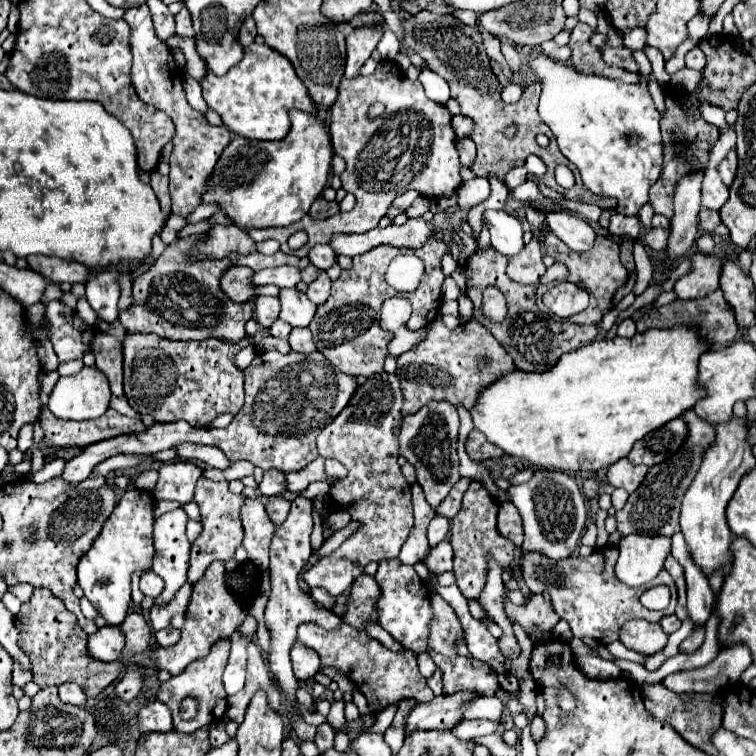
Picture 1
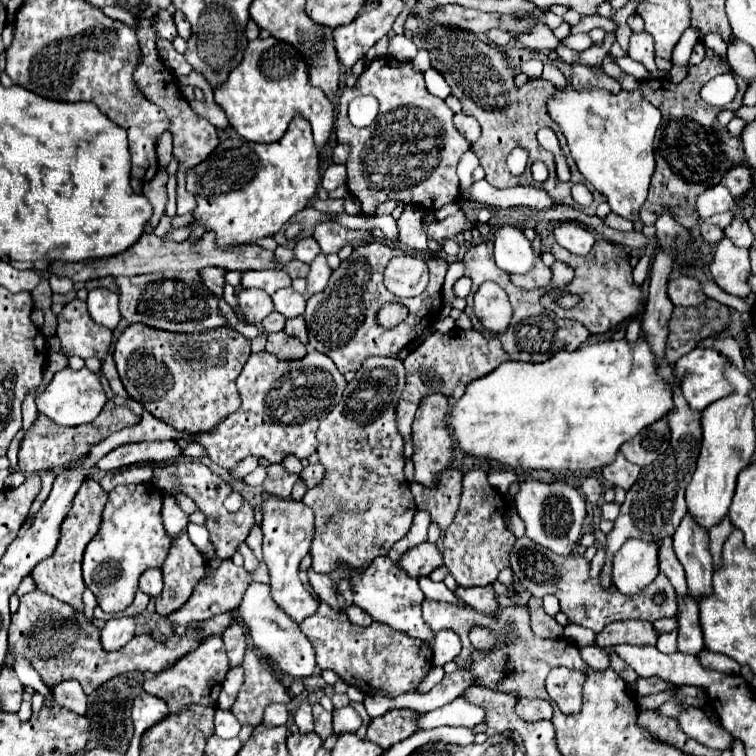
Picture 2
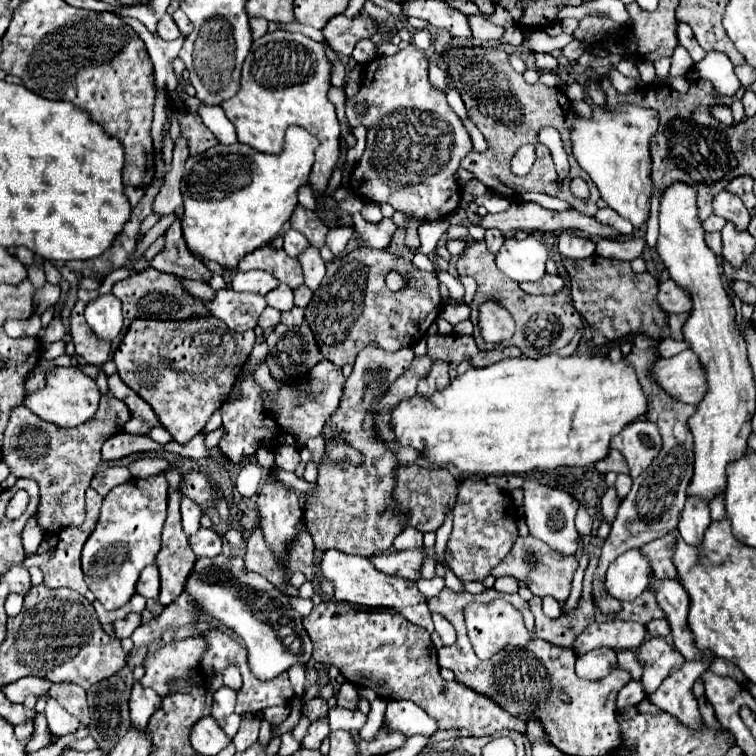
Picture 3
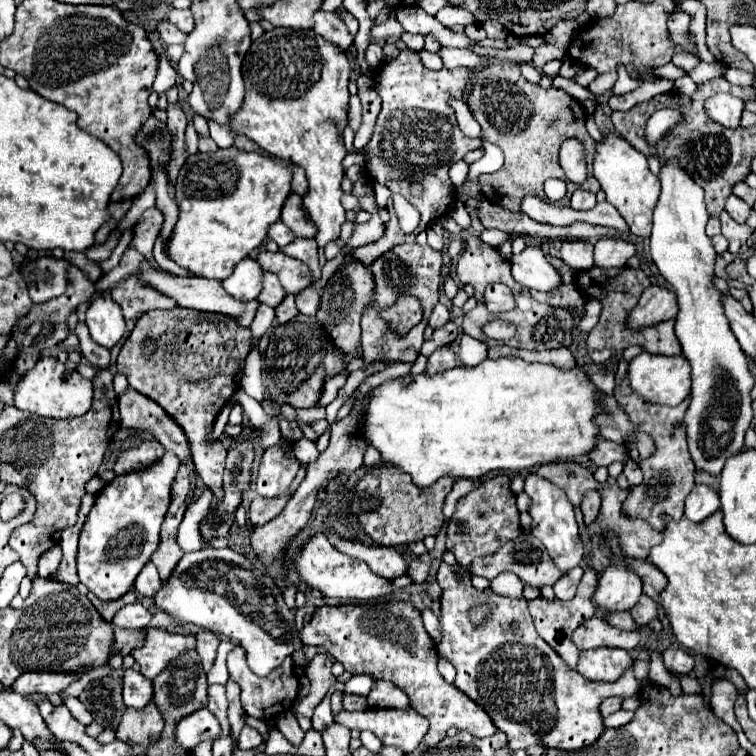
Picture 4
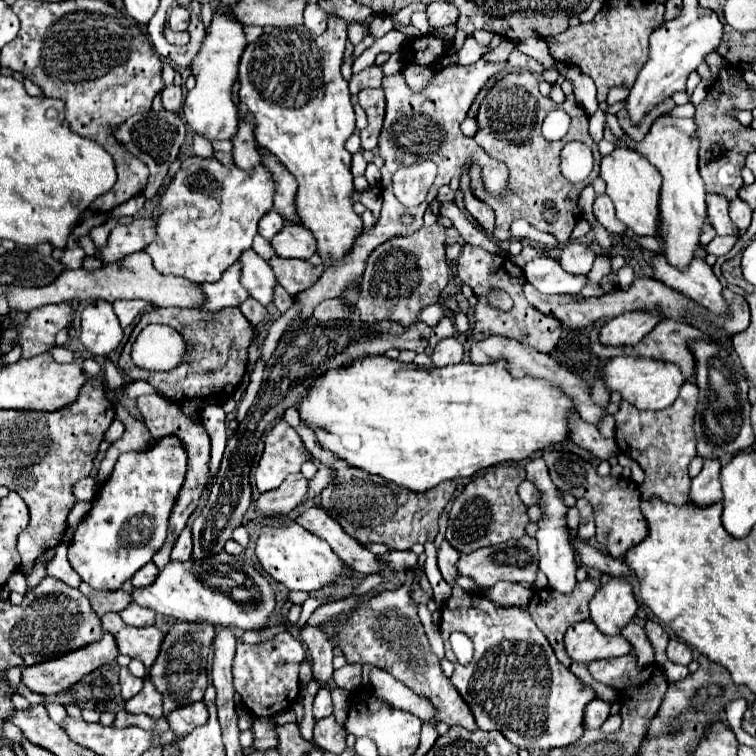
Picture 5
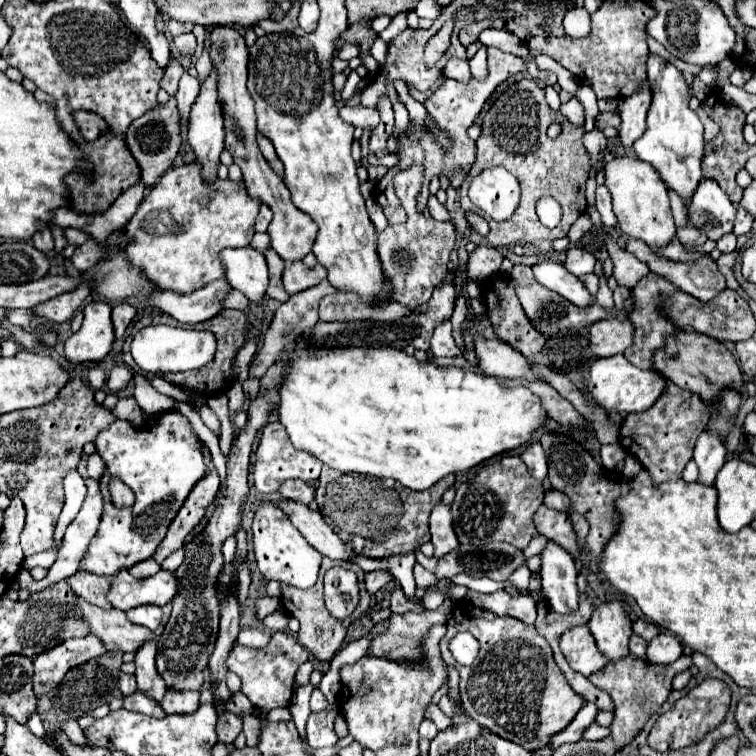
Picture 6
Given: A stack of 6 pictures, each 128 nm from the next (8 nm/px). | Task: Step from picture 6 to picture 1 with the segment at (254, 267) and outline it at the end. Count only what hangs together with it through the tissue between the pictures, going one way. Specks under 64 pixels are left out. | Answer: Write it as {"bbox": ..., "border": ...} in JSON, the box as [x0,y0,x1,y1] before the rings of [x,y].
{"bbox":[280,288,316,328],"border":[[[282,288],[280,302],[282,302],[280,318],[284,322],[288,322],[290,326],[304,328],[312,322],[314,312],[316,312],[316,304],[312,304],[306,294],[298,292],[296,288]]]}

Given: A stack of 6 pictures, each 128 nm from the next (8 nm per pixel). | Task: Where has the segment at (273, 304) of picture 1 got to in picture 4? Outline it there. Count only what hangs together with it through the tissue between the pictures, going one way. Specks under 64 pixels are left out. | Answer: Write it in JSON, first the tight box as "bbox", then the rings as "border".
{"bbox":[140,260,260,328],"border":[[[148,260],[140,266],[140,272],[142,272],[142,280],[148,280],[154,288],[160,288],[160,292],[166,292],[166,296],[174,298],[174,300],[178,302],[178,306],[192,308],[192,310],[200,310],[200,312],[218,312],[218,314],[224,314],[224,316],[236,320],[242,328],[250,328],[252,318],[254,318],[254,314],[256,314],[256,308],[260,306],[258,300],[248,300],[248,302],[236,300],[234,296],[230,296],[228,292],[224,292],[220,280],[180,278],[180,276],[174,276],[174,274],[158,272],[158,270],[152,270],[152,268],[150,268]]]}

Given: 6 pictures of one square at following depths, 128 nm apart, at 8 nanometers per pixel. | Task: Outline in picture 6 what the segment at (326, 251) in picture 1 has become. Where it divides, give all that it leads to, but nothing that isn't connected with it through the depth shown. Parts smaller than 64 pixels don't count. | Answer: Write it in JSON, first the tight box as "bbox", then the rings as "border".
{"bbox":[256,204,272,232],"border":[[[262,204],[260,214],[258,214],[258,218],[256,218],[256,232],[266,232],[270,220],[272,220],[272,210],[270,210],[266,204]]]}

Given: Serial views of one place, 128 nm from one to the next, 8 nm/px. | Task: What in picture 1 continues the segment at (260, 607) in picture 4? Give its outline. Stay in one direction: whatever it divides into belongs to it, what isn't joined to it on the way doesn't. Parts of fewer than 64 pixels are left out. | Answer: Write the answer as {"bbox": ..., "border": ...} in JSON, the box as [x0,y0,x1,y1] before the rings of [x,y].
{"bbox":[292,642,320,680],"border":[[[296,642],[292,648],[292,664],[298,680],[310,680],[320,672],[320,658],[300,642]]]}

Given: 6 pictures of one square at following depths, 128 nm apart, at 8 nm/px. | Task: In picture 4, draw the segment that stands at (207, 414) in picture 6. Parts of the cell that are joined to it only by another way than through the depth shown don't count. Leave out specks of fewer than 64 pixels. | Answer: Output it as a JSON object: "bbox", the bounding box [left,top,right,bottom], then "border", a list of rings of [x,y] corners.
{"bbox":[178,488,212,552],"border":[[[206,488],[204,494],[188,506],[184,520],[180,524],[180,530],[178,530],[178,544],[180,544],[180,548],[184,548],[184,552],[194,552],[194,550],[202,548],[200,522],[208,514],[210,500],[212,500],[212,492],[208,492],[208,488]]]}

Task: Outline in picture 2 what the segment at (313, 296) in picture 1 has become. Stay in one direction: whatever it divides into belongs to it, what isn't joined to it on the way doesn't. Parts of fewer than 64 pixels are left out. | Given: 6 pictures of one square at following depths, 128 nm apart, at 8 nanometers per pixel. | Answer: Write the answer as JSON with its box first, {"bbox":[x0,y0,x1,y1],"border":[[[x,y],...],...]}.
{"bbox":[306,254,332,296],"border":[[[320,254],[320,256],[310,264],[310,274],[308,274],[308,278],[306,278],[306,282],[308,282],[306,292],[308,292],[308,296],[318,294],[318,292],[324,292],[326,286],[328,286],[330,274],[332,274],[332,270],[330,270],[330,266],[326,264],[326,256]]]}

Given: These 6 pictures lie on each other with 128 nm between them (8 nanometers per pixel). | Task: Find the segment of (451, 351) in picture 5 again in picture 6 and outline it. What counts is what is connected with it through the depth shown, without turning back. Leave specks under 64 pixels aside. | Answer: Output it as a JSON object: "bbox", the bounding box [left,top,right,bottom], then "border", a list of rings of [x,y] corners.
{"bbox":[430,320,462,358],"border":[[[444,320],[444,322],[434,330],[430,350],[432,350],[434,356],[448,356],[448,358],[456,358],[456,356],[462,354],[462,350],[460,350],[458,344],[454,342],[450,320]]]}

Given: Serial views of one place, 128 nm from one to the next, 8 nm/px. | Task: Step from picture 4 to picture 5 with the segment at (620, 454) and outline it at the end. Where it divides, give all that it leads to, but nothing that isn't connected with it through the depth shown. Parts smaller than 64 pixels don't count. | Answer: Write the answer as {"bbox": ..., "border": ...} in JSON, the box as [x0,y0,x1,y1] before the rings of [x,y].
{"bbox":[570,412,620,460],"border":[[[570,412],[570,424],[572,424],[572,442],[588,450],[592,456],[608,460],[620,452],[614,438],[604,438],[596,426],[580,420],[578,412]]]}

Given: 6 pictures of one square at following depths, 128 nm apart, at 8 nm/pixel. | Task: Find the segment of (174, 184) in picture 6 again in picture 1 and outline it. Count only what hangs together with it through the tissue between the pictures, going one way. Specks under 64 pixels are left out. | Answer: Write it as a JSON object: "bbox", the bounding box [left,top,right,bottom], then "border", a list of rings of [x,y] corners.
{"bbox":[204,110,334,228],"border":[[[290,110],[292,128],[280,142],[234,138],[222,152],[204,202],[216,202],[240,228],[290,226],[308,214],[312,202],[324,192],[334,156],[326,120]]]}

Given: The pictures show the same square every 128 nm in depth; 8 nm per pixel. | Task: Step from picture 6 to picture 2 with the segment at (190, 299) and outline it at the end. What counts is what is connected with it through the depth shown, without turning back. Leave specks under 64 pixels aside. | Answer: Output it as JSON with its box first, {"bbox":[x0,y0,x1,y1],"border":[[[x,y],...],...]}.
{"bbox":[242,270,292,294],"border":[[[248,270],[242,272],[242,288],[260,288],[274,294],[278,288],[292,284],[292,278],[284,270]]]}

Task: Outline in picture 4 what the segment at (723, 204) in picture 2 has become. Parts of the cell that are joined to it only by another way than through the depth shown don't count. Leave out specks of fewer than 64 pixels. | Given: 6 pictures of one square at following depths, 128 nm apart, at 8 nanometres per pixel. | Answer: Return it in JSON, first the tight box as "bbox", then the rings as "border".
{"bbox":[724,194,750,224],"border":[[[734,194],[726,200],[724,210],[726,210],[738,224],[744,224],[746,218],[748,218],[748,214],[750,214],[750,206],[748,206],[744,200],[740,200],[738,196],[734,196]]]}

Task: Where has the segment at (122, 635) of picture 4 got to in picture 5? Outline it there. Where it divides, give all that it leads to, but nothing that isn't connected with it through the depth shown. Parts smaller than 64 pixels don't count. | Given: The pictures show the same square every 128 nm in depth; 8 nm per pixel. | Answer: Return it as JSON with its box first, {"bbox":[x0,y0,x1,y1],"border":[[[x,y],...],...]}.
{"bbox":[22,632,118,696],"border":[[[106,632],[104,638],[96,644],[90,644],[88,648],[80,648],[80,652],[70,652],[68,656],[56,658],[56,660],[48,660],[44,664],[34,664],[32,668],[24,668],[22,670],[22,684],[28,686],[30,690],[44,694],[44,696],[52,696],[58,692],[64,692],[68,688],[72,688],[74,684],[78,684],[84,676],[88,676],[90,672],[94,672],[96,668],[114,662],[118,656],[118,648],[116,648],[116,638]]]}

